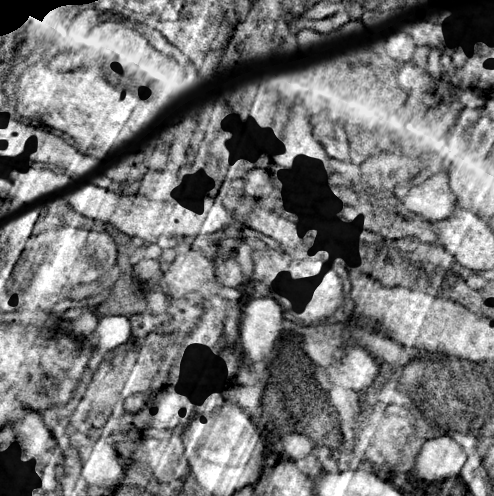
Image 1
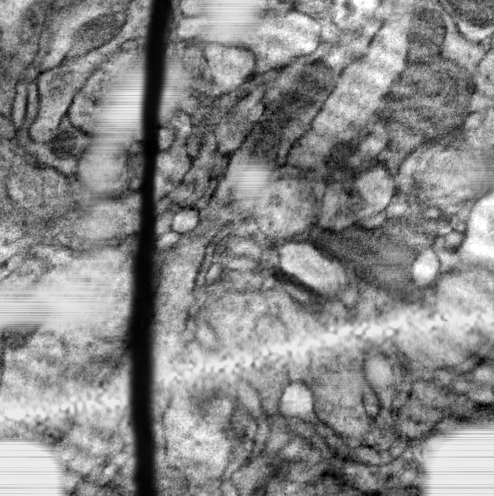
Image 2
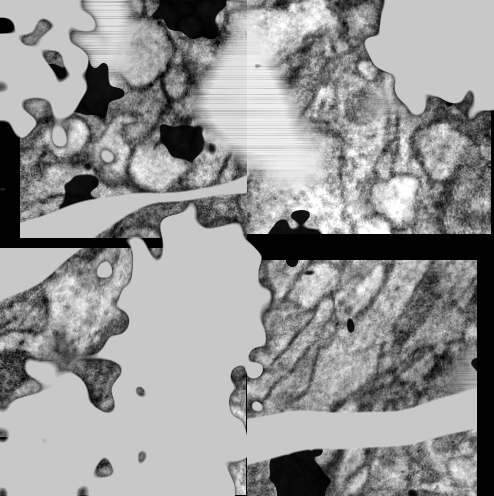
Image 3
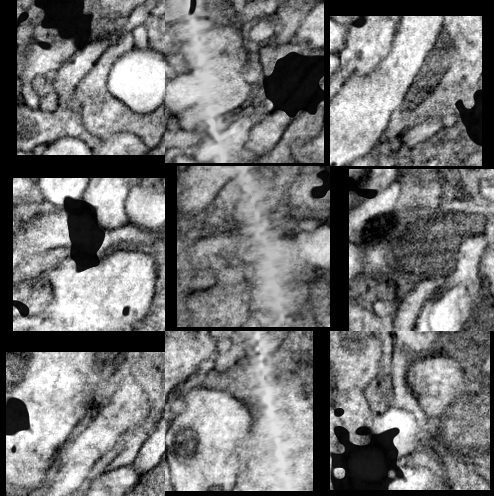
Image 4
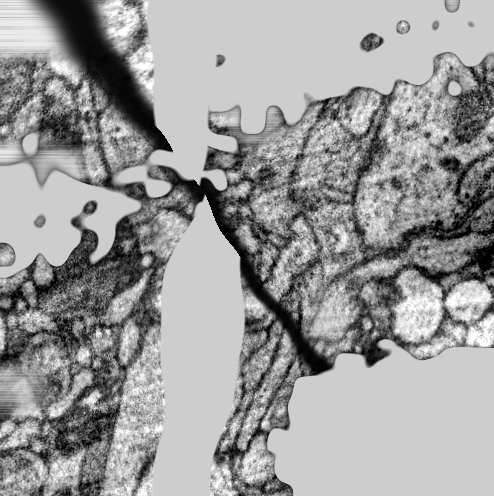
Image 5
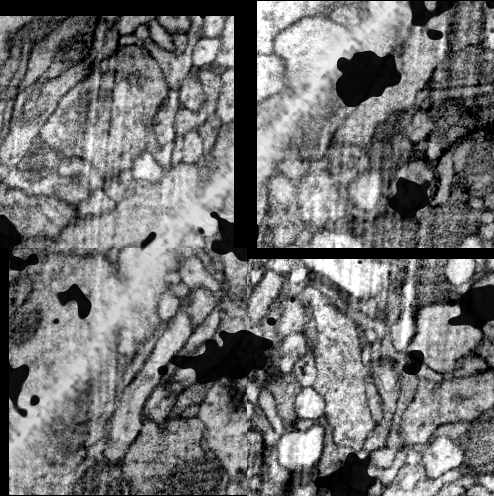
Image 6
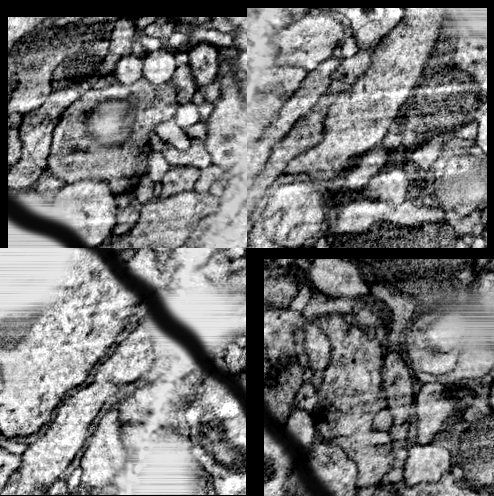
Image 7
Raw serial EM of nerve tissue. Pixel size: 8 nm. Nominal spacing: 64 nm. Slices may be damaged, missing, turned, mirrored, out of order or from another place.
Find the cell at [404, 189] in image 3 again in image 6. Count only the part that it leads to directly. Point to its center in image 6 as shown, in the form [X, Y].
[442, 456]

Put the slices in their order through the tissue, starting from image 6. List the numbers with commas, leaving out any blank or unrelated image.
6, 2, 1, 7, 5, 4, 3

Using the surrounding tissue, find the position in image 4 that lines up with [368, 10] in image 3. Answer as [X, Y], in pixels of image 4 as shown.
[385, 251]

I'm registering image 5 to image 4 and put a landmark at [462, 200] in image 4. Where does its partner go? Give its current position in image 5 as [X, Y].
[65, 321]

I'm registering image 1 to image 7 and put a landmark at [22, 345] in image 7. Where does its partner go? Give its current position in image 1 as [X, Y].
[104, 84]

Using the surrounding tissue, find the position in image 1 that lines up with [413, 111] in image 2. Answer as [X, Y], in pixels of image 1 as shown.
[438, 382]

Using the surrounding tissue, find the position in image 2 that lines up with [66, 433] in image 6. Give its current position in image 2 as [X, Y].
[84, 440]

